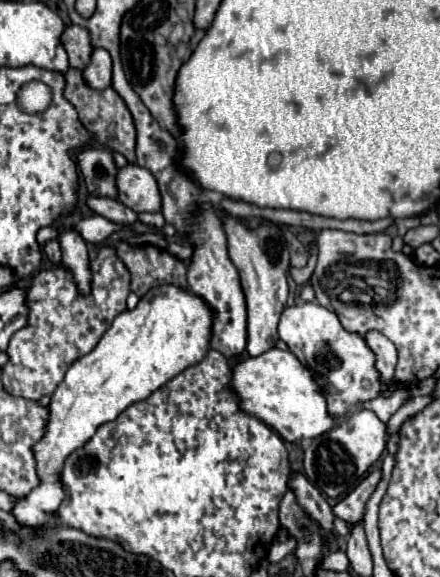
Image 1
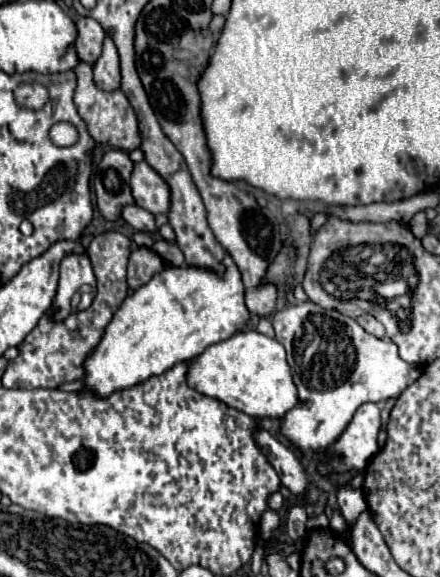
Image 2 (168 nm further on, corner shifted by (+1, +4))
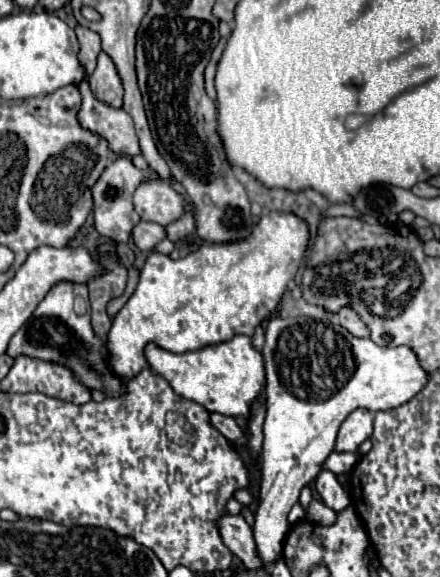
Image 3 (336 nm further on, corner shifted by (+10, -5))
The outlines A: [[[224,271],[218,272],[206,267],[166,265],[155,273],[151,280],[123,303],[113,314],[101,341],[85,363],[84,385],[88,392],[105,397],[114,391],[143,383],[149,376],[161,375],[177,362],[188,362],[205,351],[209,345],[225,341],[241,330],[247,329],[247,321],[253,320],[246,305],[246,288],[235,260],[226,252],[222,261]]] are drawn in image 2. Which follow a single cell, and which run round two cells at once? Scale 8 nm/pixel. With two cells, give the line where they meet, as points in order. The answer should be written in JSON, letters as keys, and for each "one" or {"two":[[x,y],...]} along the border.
{"A":"one"}

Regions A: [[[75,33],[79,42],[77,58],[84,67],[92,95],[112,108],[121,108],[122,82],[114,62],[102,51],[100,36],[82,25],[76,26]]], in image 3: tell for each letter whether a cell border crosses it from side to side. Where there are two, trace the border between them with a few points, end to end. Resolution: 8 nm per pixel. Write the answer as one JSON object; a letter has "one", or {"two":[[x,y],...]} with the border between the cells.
{"A":{"two":[[101,50],[96,56],[96,64],[93,71],[86,78]]}}

